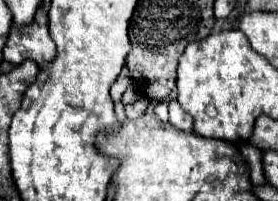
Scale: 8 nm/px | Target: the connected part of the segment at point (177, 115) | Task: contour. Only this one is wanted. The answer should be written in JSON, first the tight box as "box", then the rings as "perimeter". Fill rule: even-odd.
{"box":[169,96,193,132],"perimeter":[[[175,96],[169,100],[169,122],[181,132],[193,132],[193,118],[181,110]]]}

